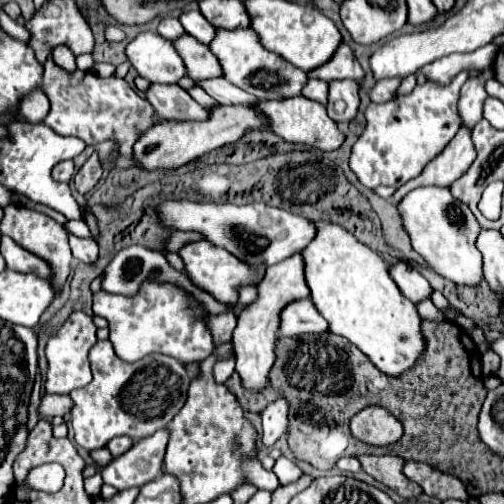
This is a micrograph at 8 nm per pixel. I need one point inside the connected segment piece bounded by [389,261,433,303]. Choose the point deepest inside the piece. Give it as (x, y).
(411, 283)

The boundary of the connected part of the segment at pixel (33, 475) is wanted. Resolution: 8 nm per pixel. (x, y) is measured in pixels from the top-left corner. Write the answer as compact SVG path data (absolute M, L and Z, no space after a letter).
M49 463L33 468L25 482L32 490L55 493L63 487L64 478L64 468L58 463Z

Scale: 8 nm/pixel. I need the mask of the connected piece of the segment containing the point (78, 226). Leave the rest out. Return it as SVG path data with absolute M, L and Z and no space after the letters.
M81 219L81 221L65 221L63 225L69 233L75 233L77 237L91 237L91 233L87 231L87 223Z

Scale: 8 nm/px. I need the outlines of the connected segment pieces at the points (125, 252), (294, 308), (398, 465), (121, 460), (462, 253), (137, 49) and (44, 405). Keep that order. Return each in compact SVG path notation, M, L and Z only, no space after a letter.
M131 245L131 247L127 247L127 249L121 249L121 251L111 259L111 263L103 269L101 289L107 291L107 293L115 293L115 295L135 297L135 295L139 293L139 289L141 289L141 283L143 283L147 277L151 277L151 273L153 273L153 277L155 277L157 281L161 281L161 283L171 283L171 285L181 287L181 289L185 289L187 293L191 293L205 306L209 313L219 314L231 308L231 305L223 305L213 299L206 291L193 287L193 285L189 283L187 275L181 273L181 271L177 271L177 269L173 269L161 251L151 251L151 249L145 249L145 247L141 247L141 245Z
M297 299L283 307L279 315L279 333L285 337L295 337L299 333L323 333L327 323L319 311L311 305L311 299Z
M359 455L357 459L359 459L365 473L375 477L383 485L387 485L389 489L397 491L403 499L415 499L421 495L419 485L415 485L413 481L409 481L403 475L401 469L403 469L405 461L401 457L395 457L395 455Z
M167 429L135 443L127 453L113 459L103 471L103 481L117 491L141 487L163 473L163 455L167 447Z
M417 187L397 203L397 211L413 249L429 263L431 269L457 285L479 285L483 271L481 253L475 249L475 237L481 227L471 209L467 209L461 201L455 201L449 187Z
M141 31L127 47L125 55L137 73L151 83L177 83L185 75L185 65L173 43L153 31Z
M43 395L37 407L41 419L51 419L55 415L69 415L71 397L69 395Z

